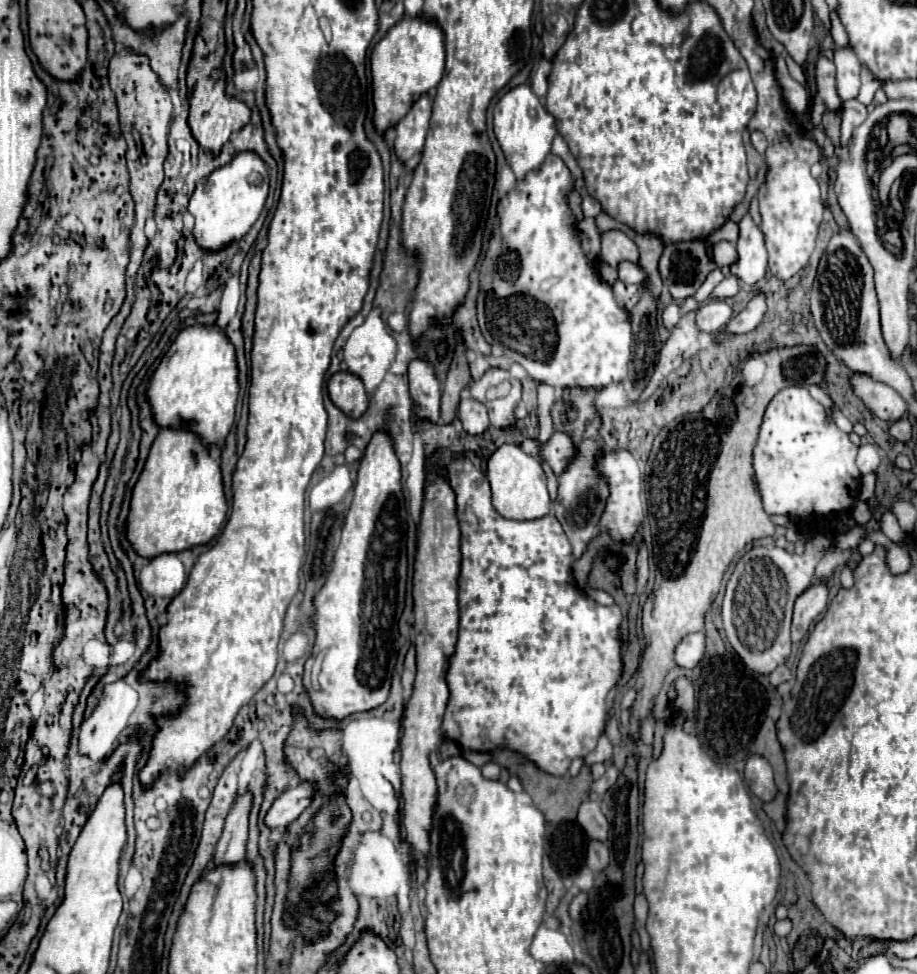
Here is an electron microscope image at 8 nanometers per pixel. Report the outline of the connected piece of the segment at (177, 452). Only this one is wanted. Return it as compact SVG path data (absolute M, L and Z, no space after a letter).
M160 429L150 455L146 459L144 471L132 491L130 515L128 515L128 539L142 557L154 557L166 551L182 551L194 545L208 543L226 519L228 503L224 495L224 477L220 469L220 459L212 457L210 447L204 445L202 437L190 429Z

